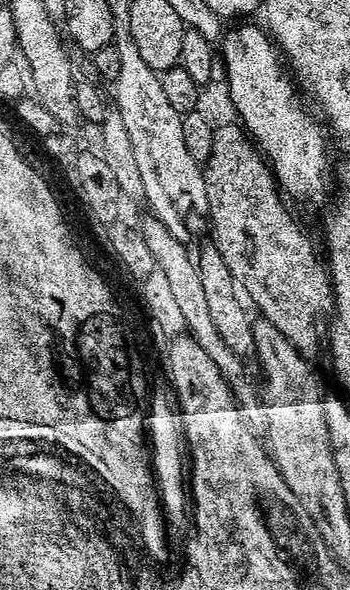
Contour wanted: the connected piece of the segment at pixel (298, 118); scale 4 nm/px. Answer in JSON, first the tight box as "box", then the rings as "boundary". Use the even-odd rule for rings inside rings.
{"box":[221,25,333,201],"boundary":[[[243,25],[232,33],[230,30],[222,38],[221,65],[227,68],[227,93],[231,96],[236,111],[239,112],[238,120],[247,130],[251,140],[255,142],[259,152],[269,162],[280,190],[288,198],[319,201],[326,195],[327,188],[330,185],[332,188],[333,185],[333,165],[331,169],[331,157],[327,154],[328,130],[318,116],[315,118],[309,110],[303,109],[302,99],[295,94],[296,82],[285,72],[285,61],[275,41],[269,36],[266,28],[256,25]]]}

